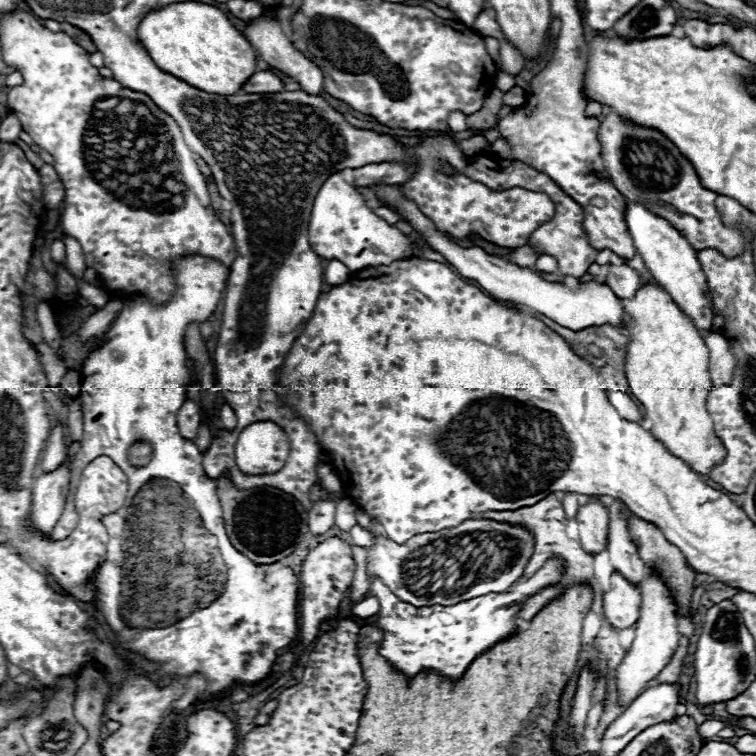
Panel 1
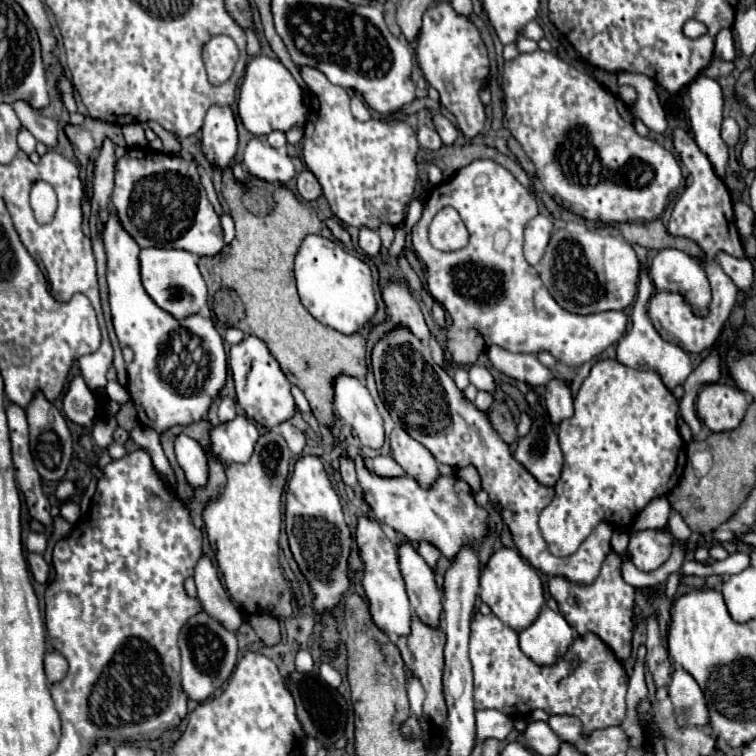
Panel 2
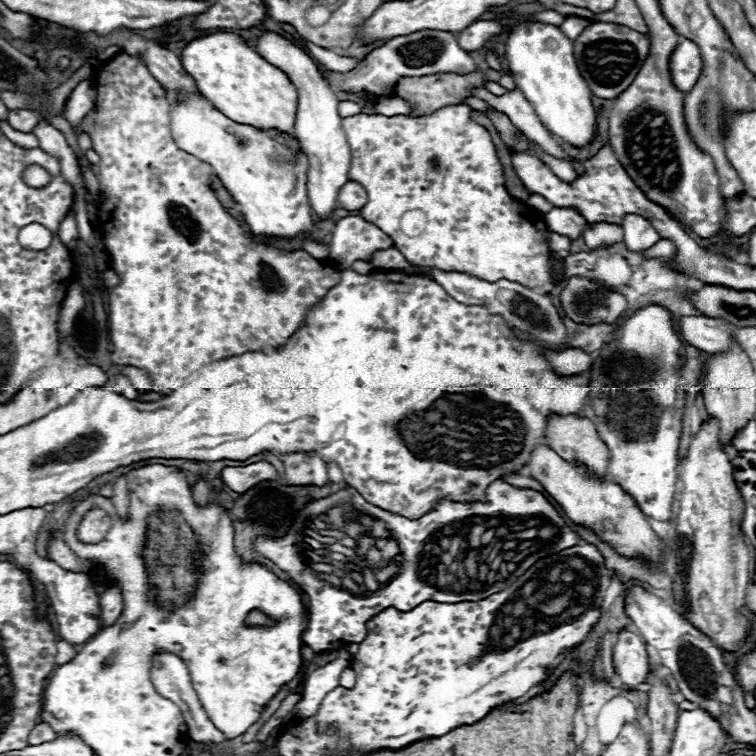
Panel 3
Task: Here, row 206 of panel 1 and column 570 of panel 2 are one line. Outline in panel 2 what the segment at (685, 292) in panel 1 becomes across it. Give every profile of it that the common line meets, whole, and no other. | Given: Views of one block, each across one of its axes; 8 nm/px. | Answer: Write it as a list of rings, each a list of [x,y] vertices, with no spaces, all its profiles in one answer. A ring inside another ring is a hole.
[[[542,608],[538,620],[520,634],[522,652],[538,666],[556,664],[574,642],[574,630],[560,612]]]

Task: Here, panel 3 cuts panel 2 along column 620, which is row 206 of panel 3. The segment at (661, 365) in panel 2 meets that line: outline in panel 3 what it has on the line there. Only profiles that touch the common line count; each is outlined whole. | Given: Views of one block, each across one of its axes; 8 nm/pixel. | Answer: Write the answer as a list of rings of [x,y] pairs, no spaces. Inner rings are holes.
[[[346,182],[338,192],[338,206],[348,212],[360,210],[366,204],[366,200],[366,190],[358,182]]]

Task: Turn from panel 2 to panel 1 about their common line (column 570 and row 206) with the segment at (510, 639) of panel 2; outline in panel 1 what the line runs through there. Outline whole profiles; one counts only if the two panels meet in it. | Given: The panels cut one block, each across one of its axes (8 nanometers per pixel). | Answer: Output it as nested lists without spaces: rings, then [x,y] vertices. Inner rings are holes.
[[[610,112],[602,118],[600,124],[600,144],[600,166],[604,168],[608,180],[612,180],[612,184],[628,200],[638,202],[658,216],[666,218],[678,232],[682,232],[682,236],[694,250],[716,248],[728,258],[744,252],[746,240],[740,228],[722,224],[722,218],[714,206],[718,194],[700,184],[700,178],[690,160],[662,132],[658,132],[656,128],[644,128],[624,122],[620,114]],[[666,206],[670,208],[666,210]]]

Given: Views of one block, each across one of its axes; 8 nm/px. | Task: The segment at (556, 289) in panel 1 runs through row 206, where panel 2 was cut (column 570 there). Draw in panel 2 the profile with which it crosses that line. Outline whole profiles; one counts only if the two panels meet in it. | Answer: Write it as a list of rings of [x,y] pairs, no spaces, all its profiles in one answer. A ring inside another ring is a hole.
[[[550,380],[546,384],[546,388],[544,388],[544,404],[546,404],[546,410],[548,410],[550,420],[554,424],[560,424],[562,420],[566,420],[566,418],[570,418],[574,414],[570,388],[560,380]]]

